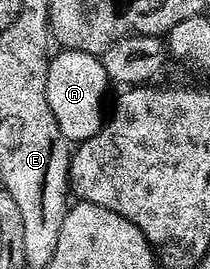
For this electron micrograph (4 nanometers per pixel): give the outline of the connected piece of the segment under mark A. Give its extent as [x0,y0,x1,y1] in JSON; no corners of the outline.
[47,50,109,142]

